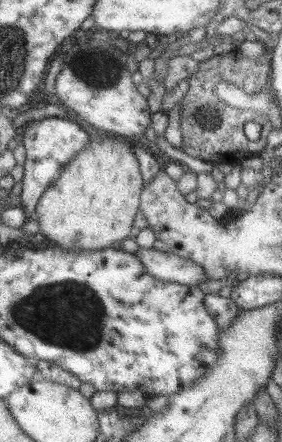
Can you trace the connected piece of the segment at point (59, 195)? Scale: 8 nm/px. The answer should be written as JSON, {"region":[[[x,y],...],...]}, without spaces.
{"region":[[[94,133],[87,146],[62,168],[61,174],[39,197],[34,210],[34,220],[39,226],[39,237],[60,246],[63,250],[101,250],[126,238],[140,203],[143,190],[140,167],[125,138]]]}

